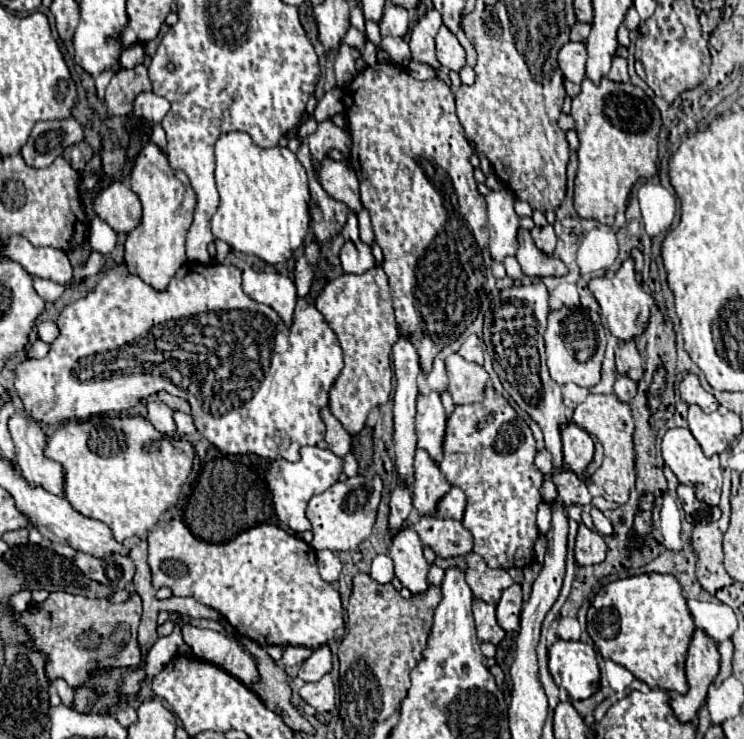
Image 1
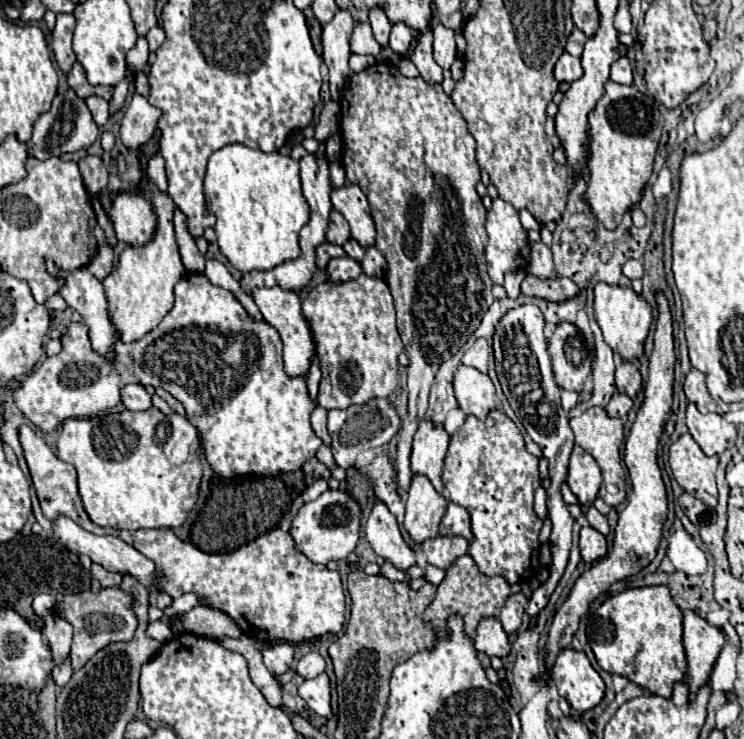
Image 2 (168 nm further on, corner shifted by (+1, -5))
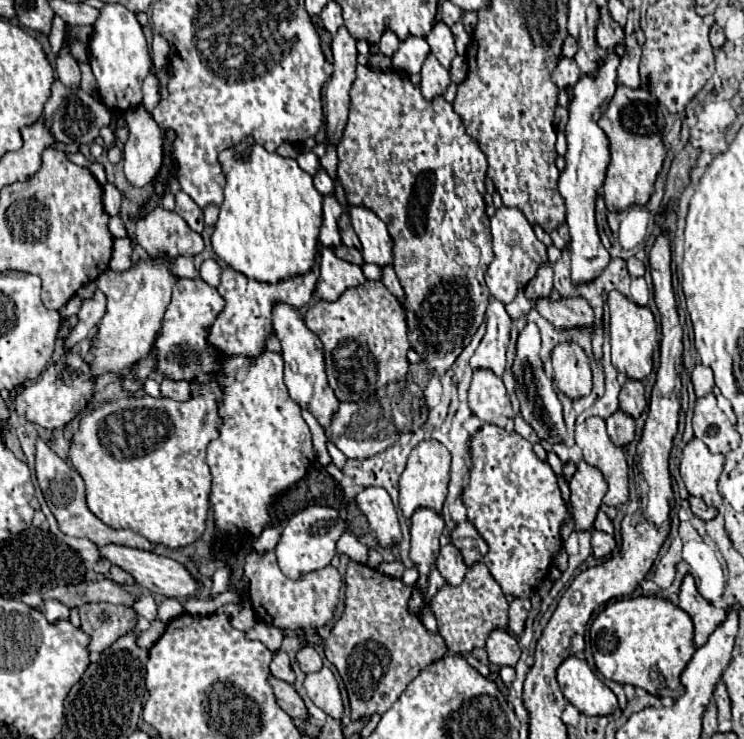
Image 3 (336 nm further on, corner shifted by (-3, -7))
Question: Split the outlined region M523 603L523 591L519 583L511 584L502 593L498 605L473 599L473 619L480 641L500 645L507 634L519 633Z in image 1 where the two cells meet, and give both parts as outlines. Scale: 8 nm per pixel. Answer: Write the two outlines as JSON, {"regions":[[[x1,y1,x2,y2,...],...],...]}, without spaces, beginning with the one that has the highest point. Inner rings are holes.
{"regions":[[[513,583,502,593,498,605,496,605,496,616,498,625,507,634,516,635,520,630,520,615,523,608,523,591,521,584]],[[473,599,472,611,480,641,500,645,505,640,507,632,498,625,496,605]]]}

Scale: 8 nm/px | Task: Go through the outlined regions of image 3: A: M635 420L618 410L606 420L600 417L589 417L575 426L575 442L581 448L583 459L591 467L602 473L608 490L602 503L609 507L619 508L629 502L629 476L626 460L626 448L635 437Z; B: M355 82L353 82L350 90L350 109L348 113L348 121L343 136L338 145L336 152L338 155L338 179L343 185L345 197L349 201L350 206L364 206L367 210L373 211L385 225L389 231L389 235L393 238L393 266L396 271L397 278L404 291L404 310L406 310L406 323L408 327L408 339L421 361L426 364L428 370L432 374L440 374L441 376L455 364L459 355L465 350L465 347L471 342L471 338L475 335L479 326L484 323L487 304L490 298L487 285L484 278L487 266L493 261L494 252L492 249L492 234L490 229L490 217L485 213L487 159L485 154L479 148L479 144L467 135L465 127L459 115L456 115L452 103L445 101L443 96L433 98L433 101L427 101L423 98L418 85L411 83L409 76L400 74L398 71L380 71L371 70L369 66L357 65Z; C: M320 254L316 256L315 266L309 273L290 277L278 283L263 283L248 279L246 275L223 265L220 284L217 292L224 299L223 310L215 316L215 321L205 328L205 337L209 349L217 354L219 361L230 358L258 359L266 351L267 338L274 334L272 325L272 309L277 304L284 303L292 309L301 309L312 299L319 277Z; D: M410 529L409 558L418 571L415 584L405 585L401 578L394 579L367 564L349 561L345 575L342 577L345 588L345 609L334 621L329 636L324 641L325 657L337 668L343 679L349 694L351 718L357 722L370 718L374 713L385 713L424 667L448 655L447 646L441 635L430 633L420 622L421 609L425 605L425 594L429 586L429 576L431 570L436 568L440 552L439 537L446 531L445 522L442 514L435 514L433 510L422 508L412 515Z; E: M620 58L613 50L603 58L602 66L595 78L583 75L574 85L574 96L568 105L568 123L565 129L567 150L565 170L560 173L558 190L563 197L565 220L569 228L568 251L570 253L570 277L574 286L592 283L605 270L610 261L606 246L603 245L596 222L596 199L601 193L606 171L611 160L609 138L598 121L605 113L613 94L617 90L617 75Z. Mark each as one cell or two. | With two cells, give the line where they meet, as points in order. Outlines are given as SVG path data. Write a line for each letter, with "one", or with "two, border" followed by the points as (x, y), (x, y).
A: two, border (606, 420), (605, 430), (608, 438), (616, 446), (625, 449)
B: one
C: one
D: two, border (412, 586), (411, 594), (407, 600), (407, 607), (419, 620)
E: one

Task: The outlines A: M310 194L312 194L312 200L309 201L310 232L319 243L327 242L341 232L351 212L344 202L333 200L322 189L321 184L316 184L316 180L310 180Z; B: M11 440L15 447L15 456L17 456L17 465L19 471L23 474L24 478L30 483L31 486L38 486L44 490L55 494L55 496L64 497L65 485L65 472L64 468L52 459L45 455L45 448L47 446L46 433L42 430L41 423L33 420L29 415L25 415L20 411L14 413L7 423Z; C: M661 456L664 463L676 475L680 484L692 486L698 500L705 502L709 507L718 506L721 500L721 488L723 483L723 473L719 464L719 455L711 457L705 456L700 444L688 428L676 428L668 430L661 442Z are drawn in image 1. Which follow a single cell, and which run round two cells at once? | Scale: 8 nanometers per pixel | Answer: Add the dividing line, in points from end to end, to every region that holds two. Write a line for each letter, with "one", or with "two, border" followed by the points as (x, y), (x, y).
A: one
B: one
C: one

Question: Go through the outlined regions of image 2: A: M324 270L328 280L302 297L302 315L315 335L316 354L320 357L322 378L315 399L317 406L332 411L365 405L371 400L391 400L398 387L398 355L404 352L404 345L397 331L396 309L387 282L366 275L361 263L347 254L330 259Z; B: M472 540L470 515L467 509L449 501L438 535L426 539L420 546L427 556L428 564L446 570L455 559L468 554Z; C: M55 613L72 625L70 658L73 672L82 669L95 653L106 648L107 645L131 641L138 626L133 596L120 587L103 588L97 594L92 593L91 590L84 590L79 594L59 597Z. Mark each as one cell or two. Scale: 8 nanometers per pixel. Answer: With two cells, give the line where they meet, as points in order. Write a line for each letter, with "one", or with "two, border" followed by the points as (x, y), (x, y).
A: two, border (363, 273), (361, 272), (349, 280), (328, 280)
B: two, border (438, 534), (458, 534), (470, 541)
C: one

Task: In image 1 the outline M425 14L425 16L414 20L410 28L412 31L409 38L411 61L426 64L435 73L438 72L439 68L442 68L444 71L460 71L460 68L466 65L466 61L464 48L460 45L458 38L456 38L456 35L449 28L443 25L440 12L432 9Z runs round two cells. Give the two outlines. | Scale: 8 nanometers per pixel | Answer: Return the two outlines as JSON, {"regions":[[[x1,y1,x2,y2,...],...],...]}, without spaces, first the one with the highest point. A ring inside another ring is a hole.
{"regions":[[[435,9,429,10,425,14,414,20,410,28,412,31,409,38,411,61,426,64,436,73,441,65,435,53,435,39,439,28,443,26,442,15]],[[445,25,436,33,435,53,444,71,460,71,466,65,464,48]]]}

